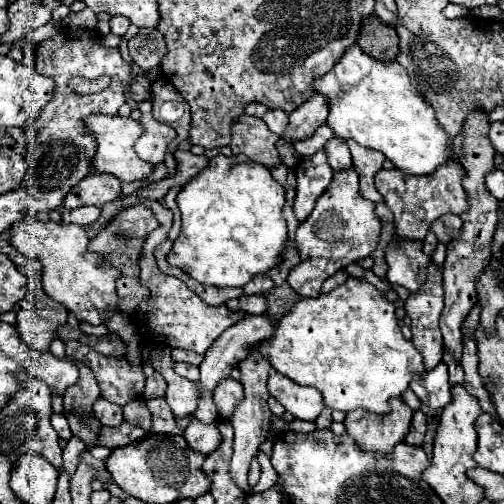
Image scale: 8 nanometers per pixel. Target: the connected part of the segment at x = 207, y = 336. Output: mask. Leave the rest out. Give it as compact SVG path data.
M144 200L140 202L152 209L160 223L159 227L146 237L146 241L142 245L144 253L140 257L140 283L150 289L150 297L146 301L142 301L140 307L136 309L136 317L140 317L138 323L144 329L144 341L152 343L152 345L156 345L156 343L166 345L172 349L178 347L178 349L190 349L196 353L206 353L208 347L212 345L212 341L218 339L224 329L238 323L244 317L244 313L230 311L226 305L212 307L212 305L204 303L194 291L190 291L186 287L184 281L164 275L158 269L156 259L154 259L154 247L166 240L173 223L173 214L159 201Z

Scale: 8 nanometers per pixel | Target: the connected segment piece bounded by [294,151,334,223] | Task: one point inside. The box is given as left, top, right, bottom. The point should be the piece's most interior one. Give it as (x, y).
(313, 174)

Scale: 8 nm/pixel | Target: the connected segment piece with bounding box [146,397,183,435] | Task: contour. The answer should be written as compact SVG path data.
M156 398L146 401L146 405L152 415L151 434L182 435L183 431L178 429L171 409L165 398Z

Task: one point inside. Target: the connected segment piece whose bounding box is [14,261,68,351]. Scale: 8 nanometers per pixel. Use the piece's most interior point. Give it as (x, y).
(39, 316)

